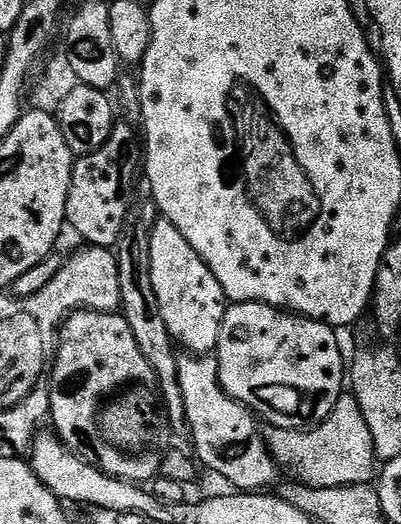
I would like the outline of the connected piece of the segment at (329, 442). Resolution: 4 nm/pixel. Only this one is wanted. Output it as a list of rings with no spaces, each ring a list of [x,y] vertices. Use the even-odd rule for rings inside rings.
[[[343,393],[332,413],[316,427],[299,431],[268,426],[263,434],[269,453],[278,466],[294,467],[292,474],[313,488],[365,485],[376,478],[377,458],[371,431],[351,393]]]

